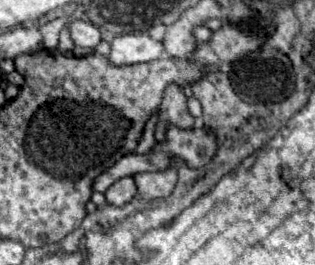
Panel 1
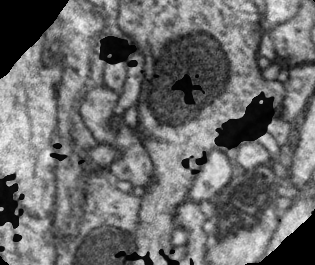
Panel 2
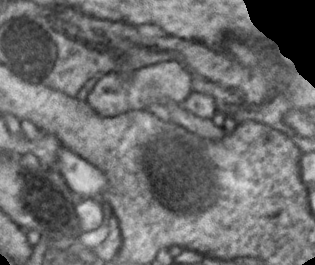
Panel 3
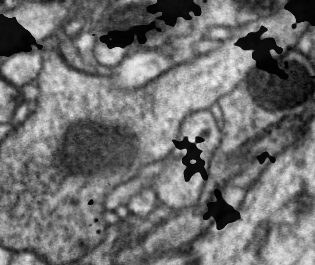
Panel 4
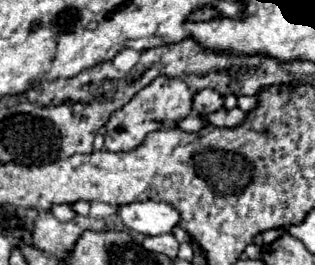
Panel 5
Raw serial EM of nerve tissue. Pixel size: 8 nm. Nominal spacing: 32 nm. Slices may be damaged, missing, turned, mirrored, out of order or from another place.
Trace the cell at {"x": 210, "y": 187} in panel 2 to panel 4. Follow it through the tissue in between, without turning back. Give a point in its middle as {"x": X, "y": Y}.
{"x": 137, "y": 69}

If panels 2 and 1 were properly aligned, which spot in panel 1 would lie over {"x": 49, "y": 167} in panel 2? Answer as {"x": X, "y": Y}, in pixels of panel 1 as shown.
{"x": 233, "y": 177}

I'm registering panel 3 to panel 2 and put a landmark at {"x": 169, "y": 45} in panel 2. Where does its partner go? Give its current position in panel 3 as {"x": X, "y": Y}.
{"x": 215, "y": 163}

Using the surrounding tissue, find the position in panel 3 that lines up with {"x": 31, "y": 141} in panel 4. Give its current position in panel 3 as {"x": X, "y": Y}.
{"x": 205, "y": 234}

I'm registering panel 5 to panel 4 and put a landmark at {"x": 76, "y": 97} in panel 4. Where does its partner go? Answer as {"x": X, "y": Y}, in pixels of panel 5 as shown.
{"x": 214, "y": 223}

